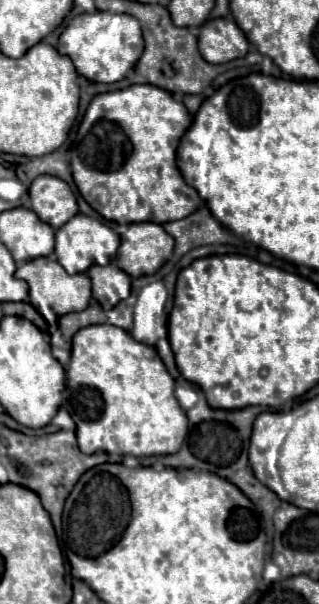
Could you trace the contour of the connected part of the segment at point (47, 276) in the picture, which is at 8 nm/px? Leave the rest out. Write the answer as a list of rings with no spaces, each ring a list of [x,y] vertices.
[[[54,255],[48,257],[38,257],[22,263],[16,269],[16,277],[24,279],[30,287],[30,297],[28,301],[34,305],[39,313],[48,323],[49,333],[53,333],[58,328],[58,319],[66,313],[72,311],[84,311],[90,301],[90,277],[86,273],[76,273],[68,275],[62,265],[56,261]]]

